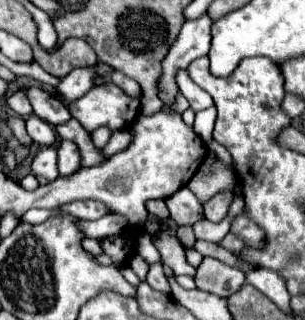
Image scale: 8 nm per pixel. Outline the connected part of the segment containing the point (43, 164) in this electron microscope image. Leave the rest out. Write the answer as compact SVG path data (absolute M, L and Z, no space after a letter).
M49 147L49 149L41 149L31 165L33 173L43 175L47 181L55 181L57 179L57 149Z

